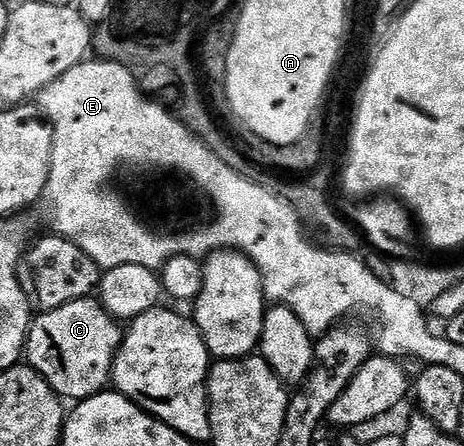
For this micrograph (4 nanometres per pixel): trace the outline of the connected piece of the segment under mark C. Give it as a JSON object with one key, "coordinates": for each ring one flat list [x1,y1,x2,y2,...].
{"coordinates":[[96,298,76,299,67,305,59,305,59,309,41,311,34,318,29,324,29,336,25,338,23,355,28,366,34,367,62,400,80,401,89,399,110,386,113,358,117,356,117,350,121,348,122,338,122,324,111,318]]}

